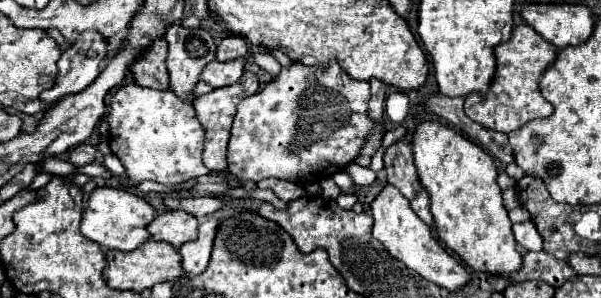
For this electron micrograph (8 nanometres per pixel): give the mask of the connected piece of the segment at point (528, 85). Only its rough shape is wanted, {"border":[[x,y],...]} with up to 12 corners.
{"border":[[520,23],[466,115],[512,133],[550,117],[538,81],[558,49]]}

